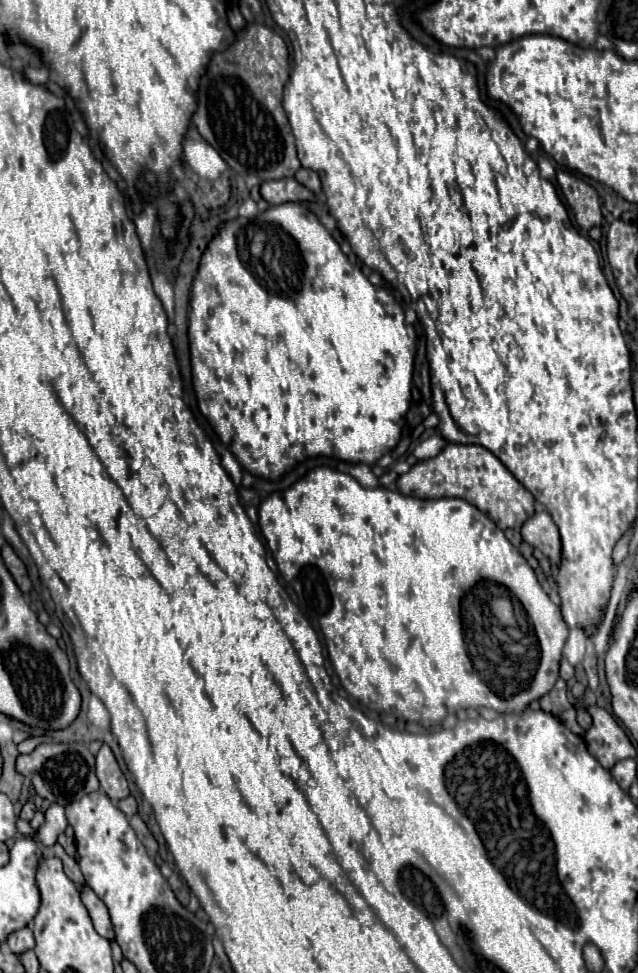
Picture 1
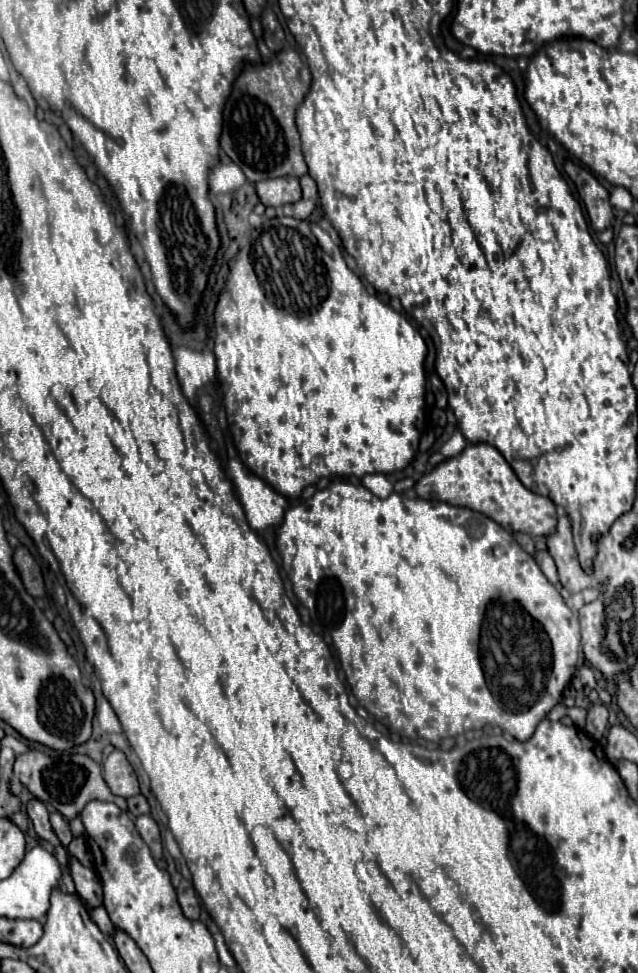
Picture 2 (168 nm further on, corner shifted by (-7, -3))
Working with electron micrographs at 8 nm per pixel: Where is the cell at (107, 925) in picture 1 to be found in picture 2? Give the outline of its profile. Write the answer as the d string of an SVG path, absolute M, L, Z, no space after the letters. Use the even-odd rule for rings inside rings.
M71 856L69 860L69 872L75 882L77 894L89 902L89 906L99 906L103 900L103 890L101 890L101 880L95 870L89 870L79 864L77 858Z

